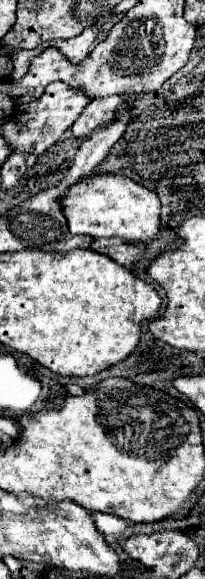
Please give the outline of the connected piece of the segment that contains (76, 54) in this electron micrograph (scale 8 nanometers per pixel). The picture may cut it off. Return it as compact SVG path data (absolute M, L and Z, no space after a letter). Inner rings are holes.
M103 20L97 22L97 26L91 26L89 30L85 30L81 36L77 38L69 38L69 40L61 40L61 42L55 42L57 44L57 50L61 54L65 54L65 58L69 58L69 62L73 64L81 64L83 58L87 58L89 54L89 48L97 36L97 30L101 28Z

